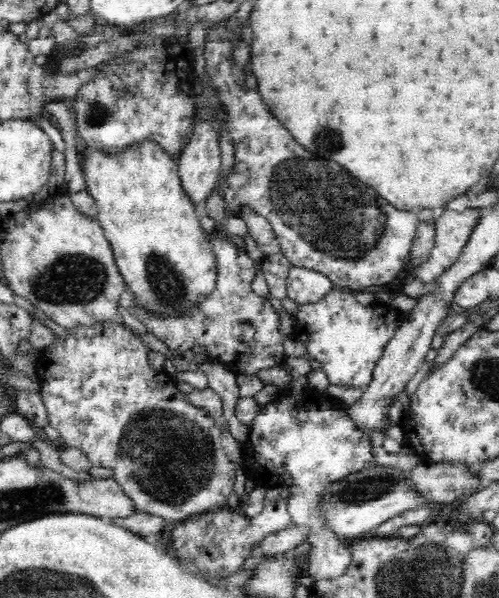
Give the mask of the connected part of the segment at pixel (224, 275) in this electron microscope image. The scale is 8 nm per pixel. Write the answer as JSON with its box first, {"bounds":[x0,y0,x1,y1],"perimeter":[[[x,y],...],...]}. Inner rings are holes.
{"bounds":[120,235,286,375],"perimeter":[[[216,235],[214,251],[218,259],[218,285],[210,297],[206,297],[200,305],[200,311],[190,311],[188,321],[186,319],[158,319],[148,315],[146,311],[140,311],[134,307],[134,295],[126,289],[122,295],[120,307],[128,309],[130,315],[134,315],[140,323],[146,325],[148,335],[154,335],[166,347],[172,351],[188,351],[194,347],[204,347],[208,361],[226,363],[232,369],[236,369],[238,375],[254,375],[258,369],[270,369],[270,367],[284,367],[286,355],[284,355],[284,341],[286,337],[280,333],[280,315],[270,305],[268,299],[258,297],[252,291],[252,281],[256,277],[256,265],[250,259],[250,255],[242,249],[238,249],[234,243],[228,243],[226,237]],[[236,323],[250,323],[256,329],[256,337],[252,337],[250,343],[234,339],[234,325]]]}

